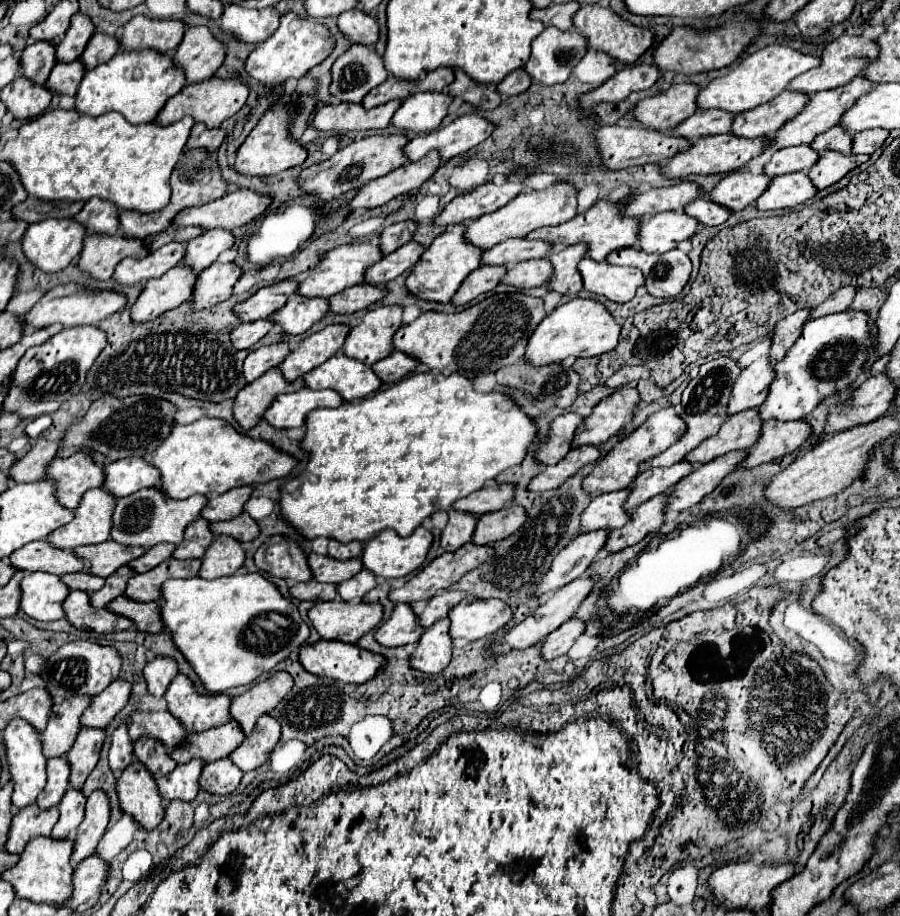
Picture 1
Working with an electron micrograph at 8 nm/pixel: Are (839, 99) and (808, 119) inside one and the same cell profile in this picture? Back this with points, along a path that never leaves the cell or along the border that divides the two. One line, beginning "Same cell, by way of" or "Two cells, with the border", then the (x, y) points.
Same cell, by way of (822, 107)

